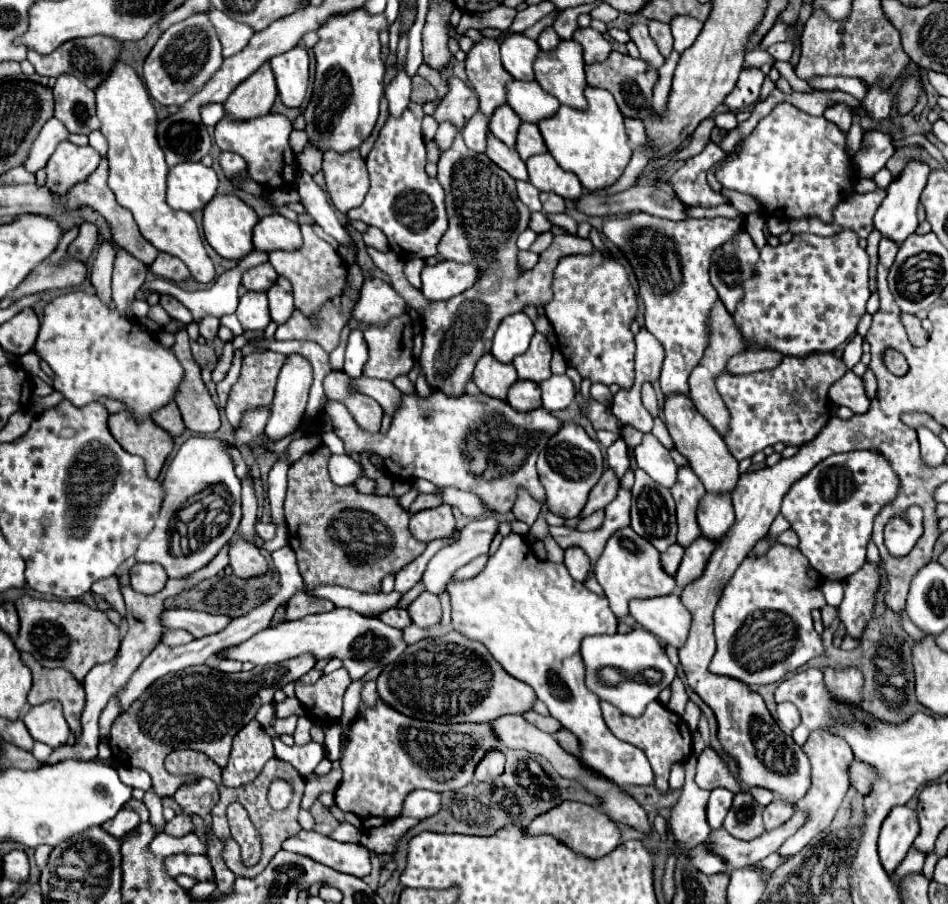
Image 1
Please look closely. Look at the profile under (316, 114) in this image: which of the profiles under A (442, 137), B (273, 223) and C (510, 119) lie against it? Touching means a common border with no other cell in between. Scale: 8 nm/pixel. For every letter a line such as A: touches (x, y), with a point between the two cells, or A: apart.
A: apart
B: apart
C: apart

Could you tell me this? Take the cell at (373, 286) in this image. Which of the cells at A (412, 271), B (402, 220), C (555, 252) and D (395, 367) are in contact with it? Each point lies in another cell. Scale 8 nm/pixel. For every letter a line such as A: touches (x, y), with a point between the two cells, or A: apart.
A: apart
B: apart
C: touches (387, 283)
D: touches (387, 323)

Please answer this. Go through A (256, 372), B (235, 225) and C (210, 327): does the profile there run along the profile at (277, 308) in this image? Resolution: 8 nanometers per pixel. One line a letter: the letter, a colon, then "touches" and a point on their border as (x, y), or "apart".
A: apart
B: apart
C: apart

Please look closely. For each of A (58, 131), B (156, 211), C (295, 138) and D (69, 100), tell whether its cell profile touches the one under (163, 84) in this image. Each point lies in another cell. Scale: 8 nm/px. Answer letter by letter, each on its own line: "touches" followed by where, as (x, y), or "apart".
A: apart
B: touches (146, 87)
C: apart
D: apart

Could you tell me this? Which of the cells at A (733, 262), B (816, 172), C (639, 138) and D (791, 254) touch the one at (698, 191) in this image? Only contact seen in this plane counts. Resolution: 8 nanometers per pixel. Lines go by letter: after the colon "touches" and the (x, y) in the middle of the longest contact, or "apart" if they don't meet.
A: apart
B: touches (720, 160)
C: apart
D: apart

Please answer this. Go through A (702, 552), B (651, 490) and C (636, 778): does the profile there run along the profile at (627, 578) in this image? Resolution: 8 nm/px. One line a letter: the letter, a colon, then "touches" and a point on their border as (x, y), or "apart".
A: touches (675, 584)
B: touches (645, 539)
C: touches (610, 607)

